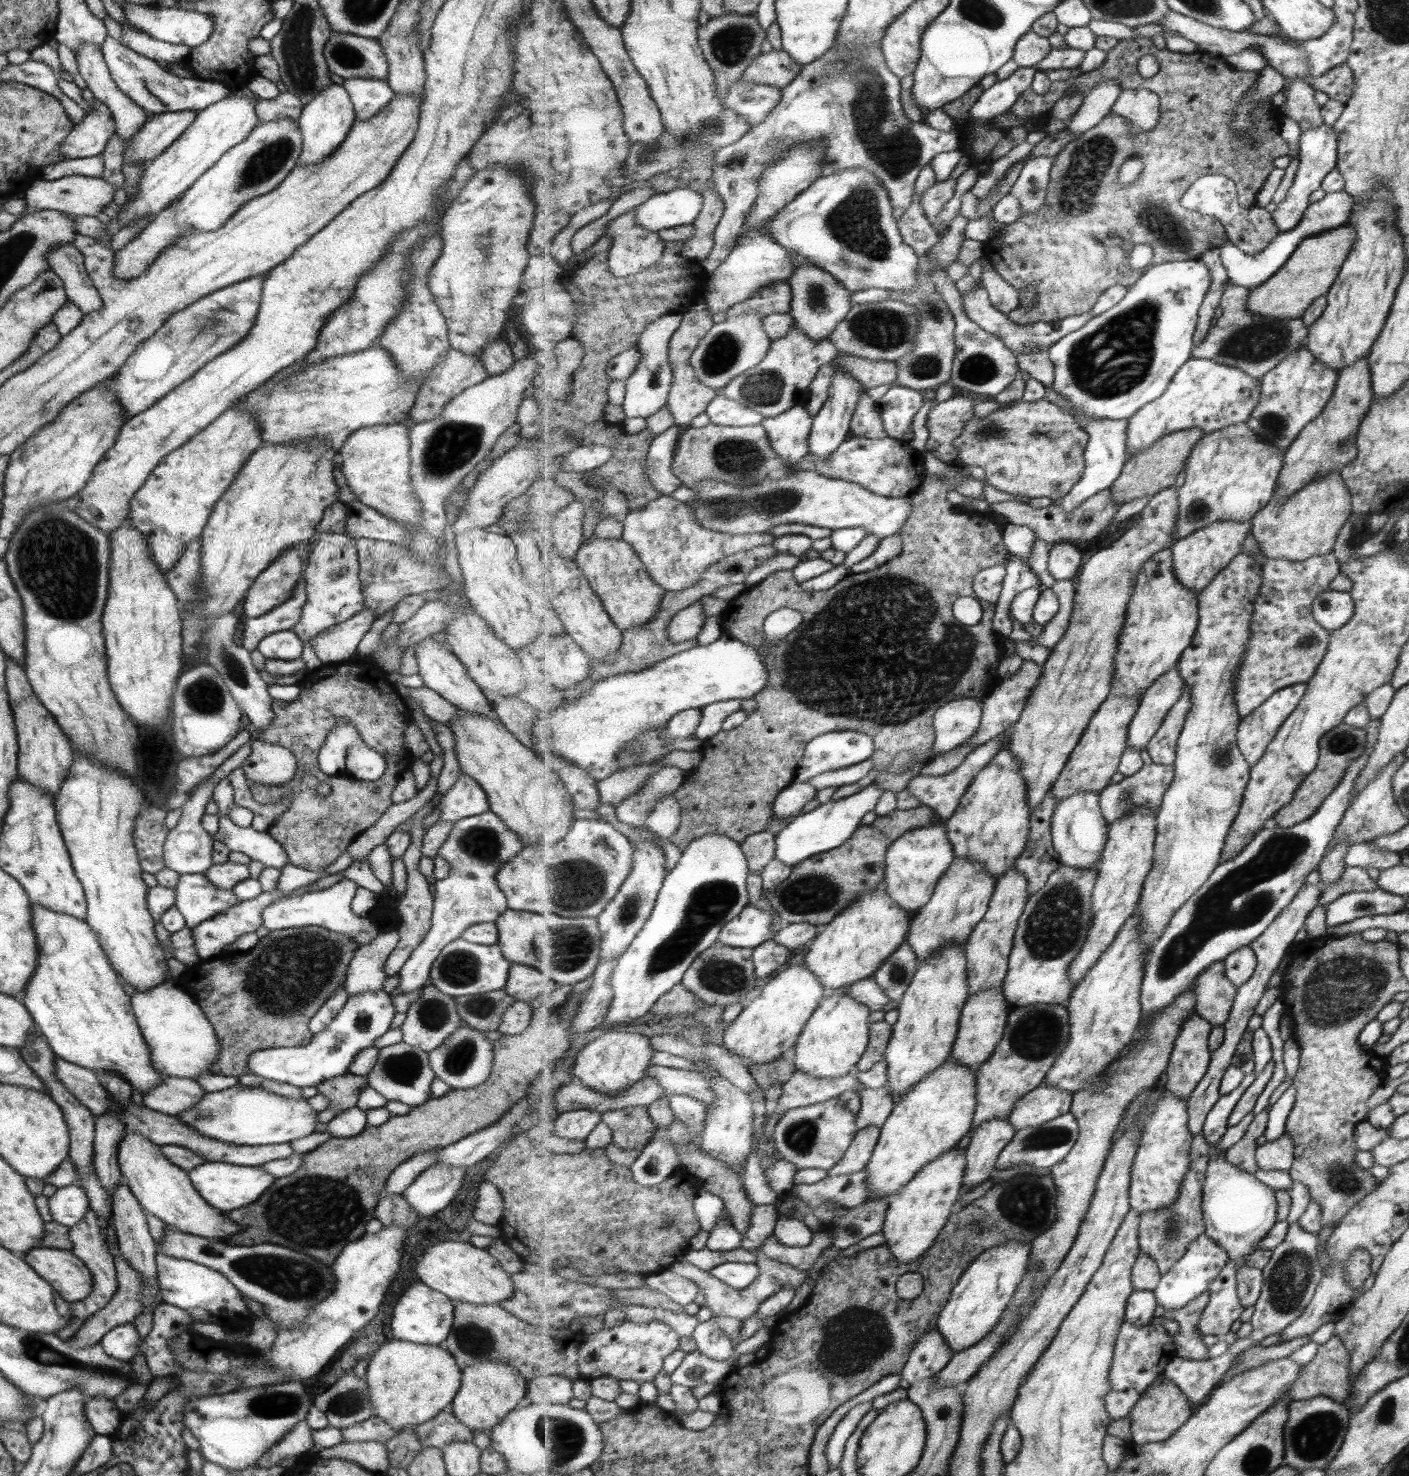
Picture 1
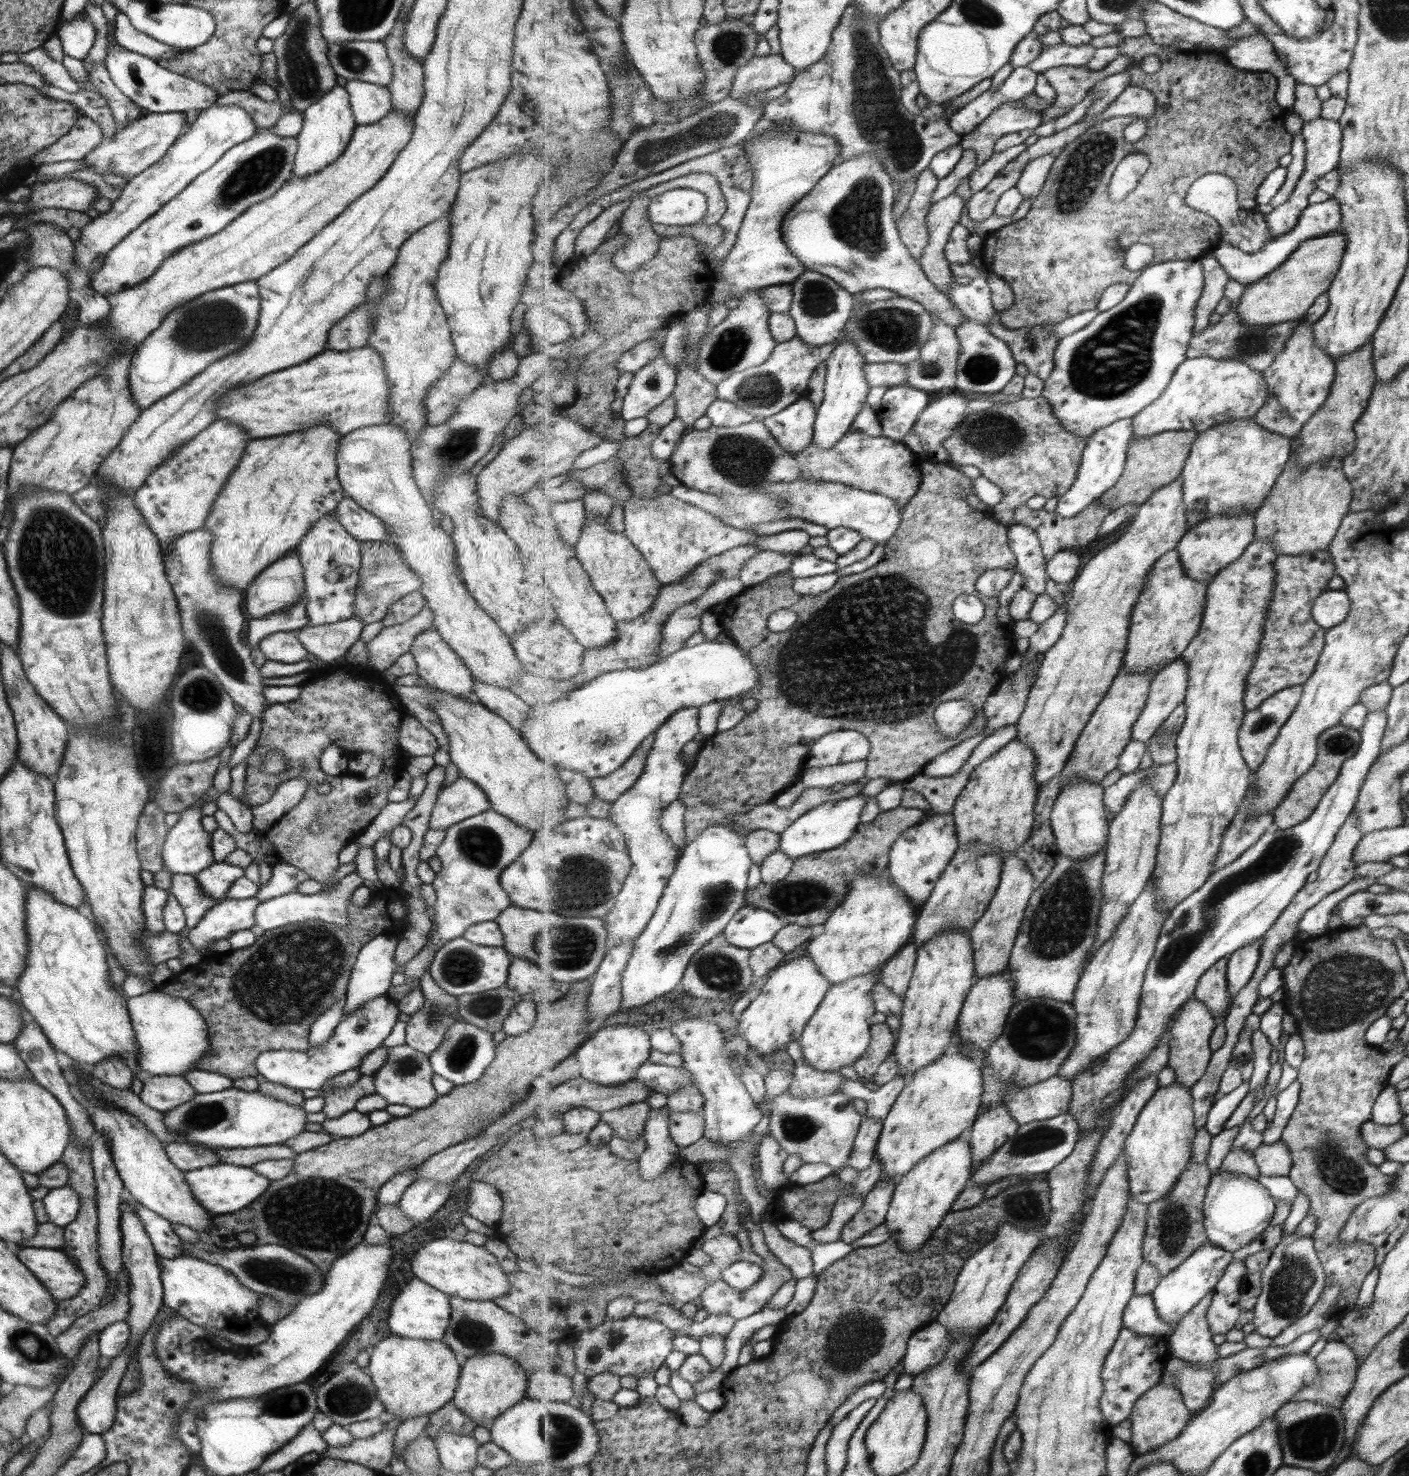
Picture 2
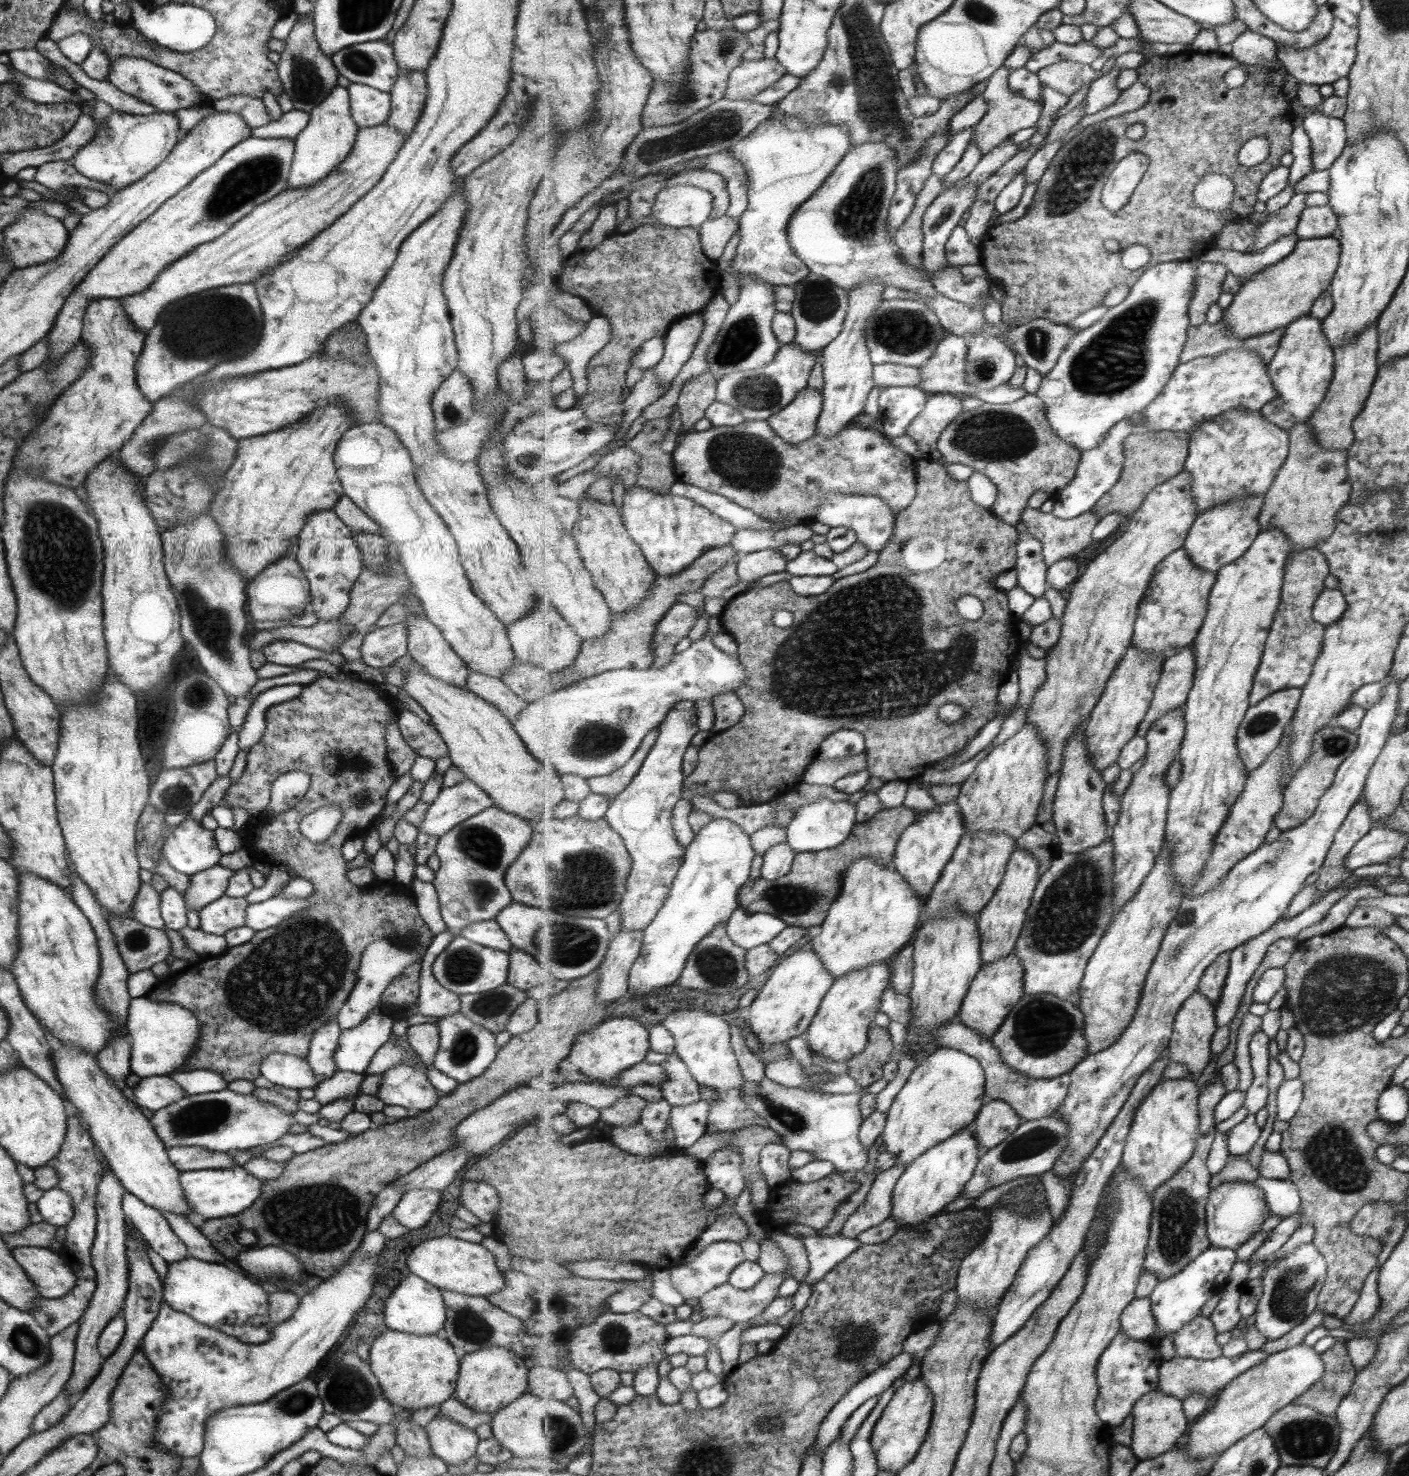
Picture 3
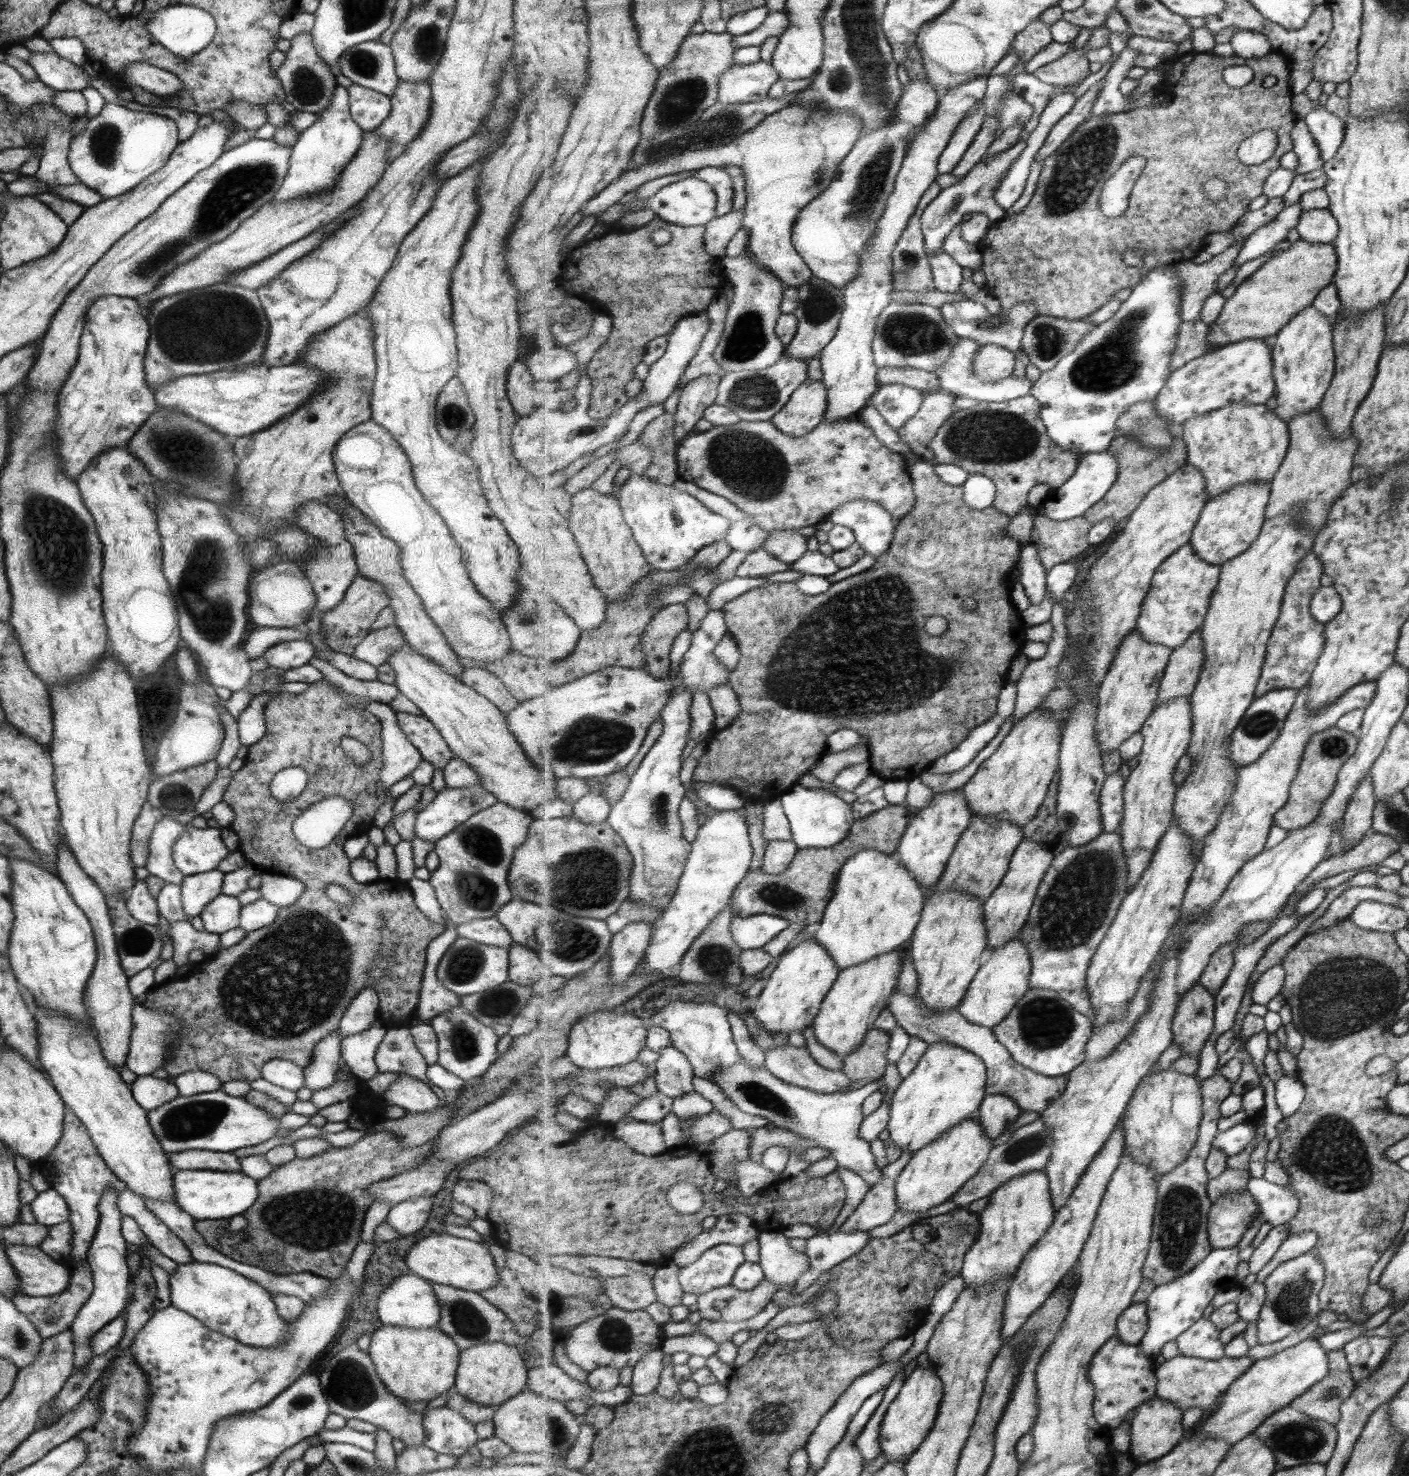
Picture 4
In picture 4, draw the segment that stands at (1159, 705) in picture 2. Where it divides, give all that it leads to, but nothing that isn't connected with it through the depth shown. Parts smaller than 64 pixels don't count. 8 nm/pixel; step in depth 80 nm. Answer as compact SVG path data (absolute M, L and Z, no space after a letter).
M1202 629L1196 630L1187 643L1171 654L1162 686L1159 689L1157 707L1173 701L1178 696L1194 694L1205 666L1205 641Z

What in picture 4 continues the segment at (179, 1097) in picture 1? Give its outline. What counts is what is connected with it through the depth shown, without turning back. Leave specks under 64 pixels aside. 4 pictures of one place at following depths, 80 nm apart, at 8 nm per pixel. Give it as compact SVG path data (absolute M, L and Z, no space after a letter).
M151 1075L137 1076L130 1091L133 1100L146 1111L155 1110L178 1095L177 1087L172 1082Z

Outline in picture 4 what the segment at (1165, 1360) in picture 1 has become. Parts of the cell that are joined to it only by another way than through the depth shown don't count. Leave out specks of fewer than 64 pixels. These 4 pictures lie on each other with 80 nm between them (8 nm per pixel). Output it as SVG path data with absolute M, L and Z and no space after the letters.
M1119 1335L1111 1337L1110 1340L1098 1350L1094 1360L1090 1364L1088 1372L1091 1382L1094 1384L1096 1394L1094 1403L1094 1413L1100 1423L1111 1431L1123 1424L1125 1416L1133 1411L1137 1411L1143 1402L1149 1402L1158 1394L1158 1375L1154 1358L1150 1357L1139 1345L1126 1343Z

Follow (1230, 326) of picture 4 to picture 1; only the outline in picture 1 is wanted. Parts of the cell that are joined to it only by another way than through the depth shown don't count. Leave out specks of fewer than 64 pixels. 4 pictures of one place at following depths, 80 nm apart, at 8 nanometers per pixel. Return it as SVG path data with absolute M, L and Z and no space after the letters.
M1342 225L1338 229L1303 240L1281 270L1261 286L1251 289L1247 308L1260 317L1275 320L1302 317L1317 298L1330 292L1331 285L1337 279L1338 270L1346 260L1356 237L1353 228Z

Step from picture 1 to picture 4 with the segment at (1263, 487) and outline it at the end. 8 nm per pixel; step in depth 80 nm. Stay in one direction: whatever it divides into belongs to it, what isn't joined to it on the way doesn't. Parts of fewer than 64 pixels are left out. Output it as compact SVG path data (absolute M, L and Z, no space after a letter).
M1246 400L1232 402L1214 412L1196 416L1183 424L1179 431L1188 446L1188 463L1200 468L1205 475L1209 500L1213 496L1229 492L1240 484L1254 484L1260 480L1272 482L1288 453L1291 435L1289 423L1271 412L1266 404L1253 404Z

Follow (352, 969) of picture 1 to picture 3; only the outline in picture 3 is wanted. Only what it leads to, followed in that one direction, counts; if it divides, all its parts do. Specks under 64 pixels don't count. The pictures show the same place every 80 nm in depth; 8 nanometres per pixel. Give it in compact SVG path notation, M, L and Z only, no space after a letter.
M385 939L370 942L361 953L359 966L355 971L355 982L349 991L349 996L339 1007L338 1013L335 1016L340 1030L345 1030L359 1024L375 1005L380 1004L379 996L387 988L389 982L400 974L404 968L413 964L416 960L420 960L423 955L423 951L420 953L410 953L409 950L402 950Z

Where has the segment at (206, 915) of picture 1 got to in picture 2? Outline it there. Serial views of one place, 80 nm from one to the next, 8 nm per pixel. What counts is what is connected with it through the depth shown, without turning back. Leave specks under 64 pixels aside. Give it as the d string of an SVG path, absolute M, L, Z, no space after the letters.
M172 874L170 894L179 903L184 915L185 930L192 929L203 918L205 912L220 900L211 898L197 882L194 876Z

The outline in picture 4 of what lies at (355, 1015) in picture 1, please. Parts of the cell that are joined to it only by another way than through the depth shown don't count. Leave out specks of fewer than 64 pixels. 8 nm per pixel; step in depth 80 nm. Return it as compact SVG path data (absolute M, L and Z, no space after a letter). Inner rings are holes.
M381 1018L375 1019L367 1030L362 1030L340 1040L339 1054L342 1066L362 1082L377 1077L374 1054L390 1027ZM269 1059L264 1062L260 1076L272 1085L293 1092L304 1086L303 1069L287 1059Z

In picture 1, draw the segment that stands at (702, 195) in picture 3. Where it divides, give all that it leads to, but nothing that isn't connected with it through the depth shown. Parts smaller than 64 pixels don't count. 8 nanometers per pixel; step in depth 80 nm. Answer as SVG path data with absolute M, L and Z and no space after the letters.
M689 188L662 193L637 206L637 225L657 233L665 228L693 225L704 206L704 196Z

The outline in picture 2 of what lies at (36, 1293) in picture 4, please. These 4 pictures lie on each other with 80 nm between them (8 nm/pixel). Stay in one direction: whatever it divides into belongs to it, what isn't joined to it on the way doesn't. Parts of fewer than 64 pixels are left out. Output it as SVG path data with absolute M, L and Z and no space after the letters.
M16 1248L14 1255L27 1267L56 1301L73 1298L84 1285L84 1274L60 1249Z

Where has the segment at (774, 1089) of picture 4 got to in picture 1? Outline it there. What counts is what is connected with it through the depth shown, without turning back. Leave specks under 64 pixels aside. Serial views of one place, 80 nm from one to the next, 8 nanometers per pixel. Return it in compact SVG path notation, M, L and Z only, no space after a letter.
M837 1097L786 1110L775 1124L774 1146L781 1153L783 1161L792 1163L798 1170L817 1168L829 1171L846 1156L859 1130L858 1114Z

